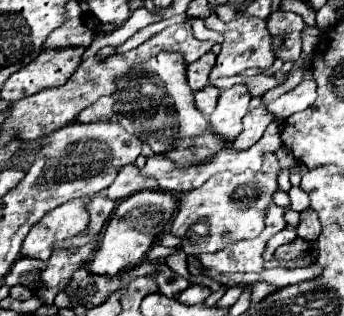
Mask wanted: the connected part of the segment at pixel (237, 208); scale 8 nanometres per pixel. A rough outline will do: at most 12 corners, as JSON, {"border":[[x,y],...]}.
{"border":[[279,160],[213,174],[171,222],[189,256],[221,234],[255,238],[279,188]]}

